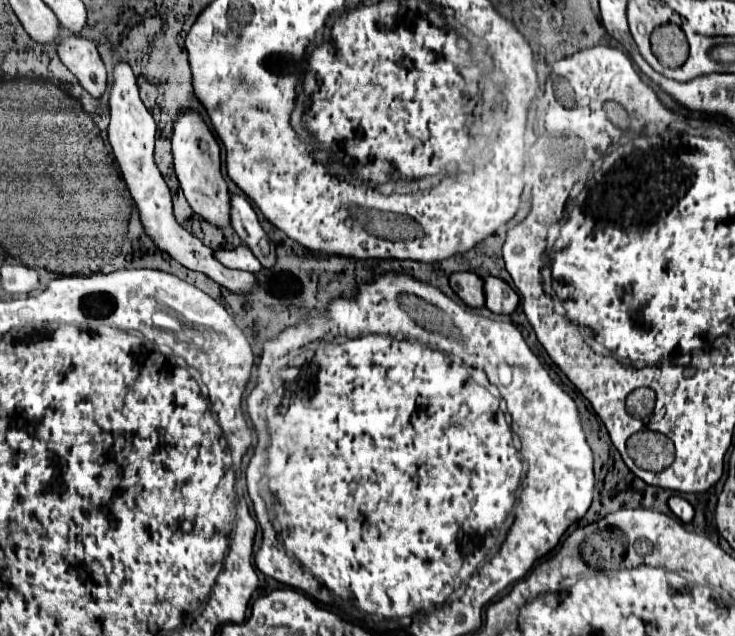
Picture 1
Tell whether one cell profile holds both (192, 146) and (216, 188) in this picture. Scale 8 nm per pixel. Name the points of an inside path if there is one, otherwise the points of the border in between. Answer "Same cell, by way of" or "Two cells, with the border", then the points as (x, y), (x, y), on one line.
Same cell, by way of (204, 168)

